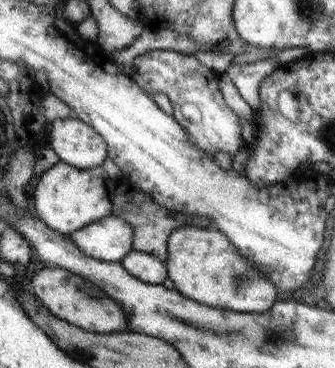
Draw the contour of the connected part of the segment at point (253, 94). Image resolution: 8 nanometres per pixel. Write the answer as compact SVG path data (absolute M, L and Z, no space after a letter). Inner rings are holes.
M264 59L252 63L231 65L225 72L237 87L239 94L253 109L253 112L257 113L257 109L259 109L261 104L259 94L260 84L265 77L269 76L281 65L283 65L283 62Z

